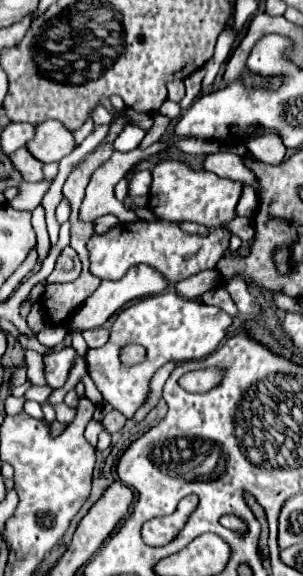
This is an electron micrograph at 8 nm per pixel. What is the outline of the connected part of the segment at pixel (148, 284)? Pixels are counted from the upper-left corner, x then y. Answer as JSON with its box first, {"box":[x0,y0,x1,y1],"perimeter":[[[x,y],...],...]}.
{"box":[70,265,168,331],"perimeter":[[[134,265],[128,269],[128,273],[118,279],[118,281],[102,281],[100,287],[84,301],[84,305],[72,315],[70,319],[70,329],[78,329],[78,331],[86,331],[86,329],[94,329],[106,323],[108,317],[112,317],[120,307],[124,307],[128,301],[132,299],[142,299],[142,297],[150,297],[156,293],[162,293],[168,289],[168,281],[164,281],[164,277],[160,277],[160,273],[156,273],[156,269],[152,269],[150,265]]]}

